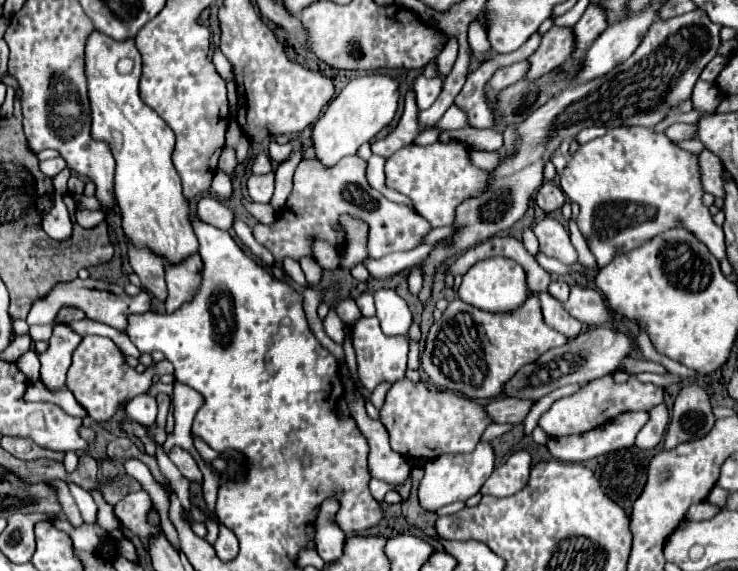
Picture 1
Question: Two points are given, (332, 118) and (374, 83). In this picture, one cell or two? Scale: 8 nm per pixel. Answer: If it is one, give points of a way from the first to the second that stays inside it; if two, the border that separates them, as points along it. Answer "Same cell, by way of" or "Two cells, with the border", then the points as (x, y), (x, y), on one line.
Same cell, by way of (354, 103)

